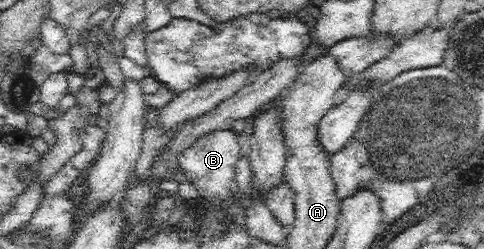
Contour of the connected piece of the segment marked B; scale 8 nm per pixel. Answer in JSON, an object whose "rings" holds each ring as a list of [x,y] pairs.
{"rings":[[[218,130],[198,137],[192,147],[176,155],[180,171],[195,187],[198,199],[206,199],[209,205],[218,210],[225,210],[238,197],[235,165],[240,159],[240,146],[233,130]]]}

